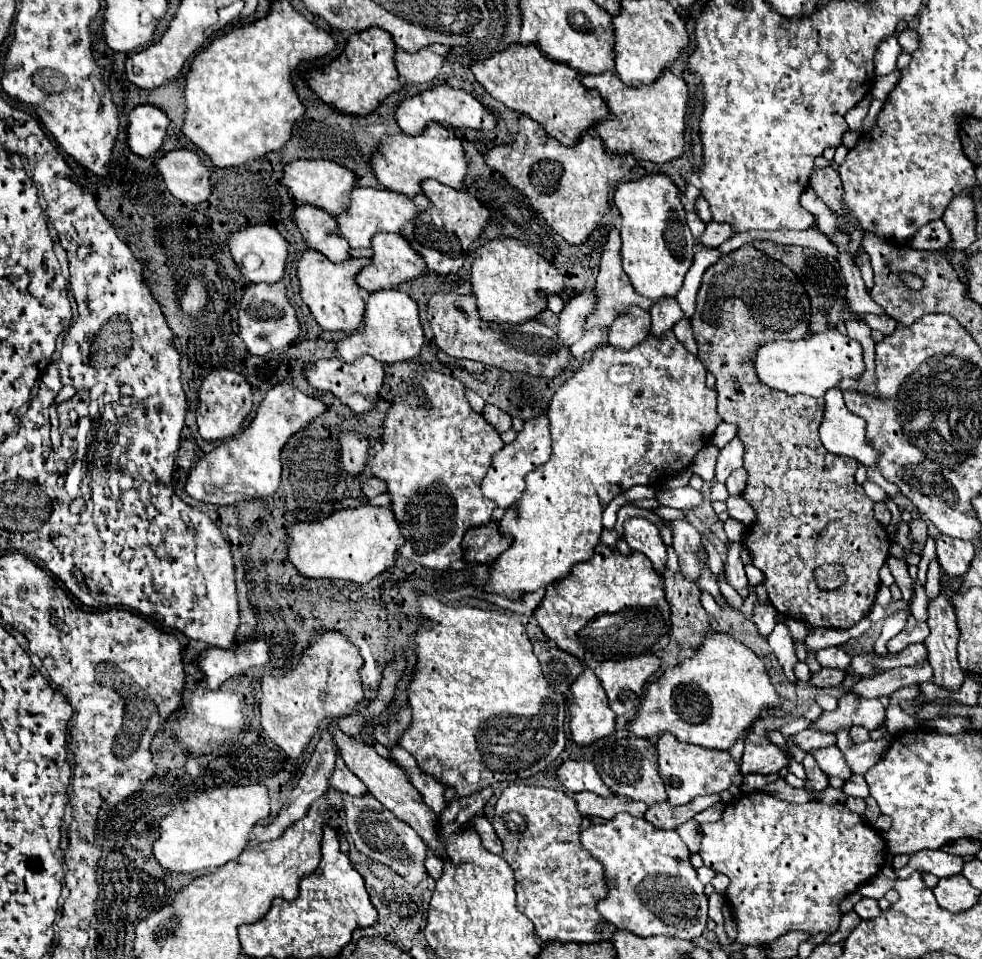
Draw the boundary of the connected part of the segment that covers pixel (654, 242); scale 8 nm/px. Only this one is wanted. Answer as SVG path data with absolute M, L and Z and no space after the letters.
M646 175L632 183L622 183L614 191L614 203L622 217L622 267L634 291L646 299L674 299L682 289L684 275L694 263L696 241L686 223L686 211L678 199L678 189L666 175Z

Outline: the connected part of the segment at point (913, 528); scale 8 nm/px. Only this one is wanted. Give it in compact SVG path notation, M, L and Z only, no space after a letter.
M912 519L912 521L910 521L910 535L912 535L914 543L918 543L918 545L926 545L926 539L928 539L926 523L924 523L922 519Z

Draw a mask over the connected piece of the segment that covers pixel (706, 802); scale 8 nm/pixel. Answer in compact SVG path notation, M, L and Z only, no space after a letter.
M706 795L706 797L698 797L688 805L682 807L672 807L668 801L664 803L656 803L652 807L648 807L644 819L650 821L654 827L658 829L676 829L682 823L690 821L696 813L714 807L720 801L720 795Z

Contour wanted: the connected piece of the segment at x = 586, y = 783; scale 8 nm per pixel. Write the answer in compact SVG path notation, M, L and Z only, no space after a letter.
M564 761L558 767L558 779L562 781L562 785L570 791L570 793L580 793L580 791L592 791L600 797L612 797L614 793L610 793L610 787L604 785L604 781L600 779L598 771L594 769L594 765L590 761Z

